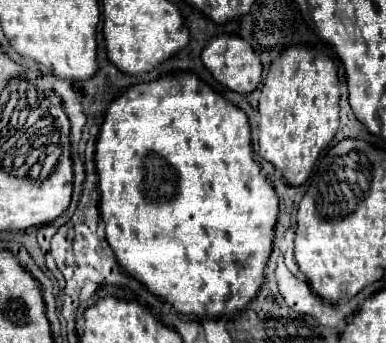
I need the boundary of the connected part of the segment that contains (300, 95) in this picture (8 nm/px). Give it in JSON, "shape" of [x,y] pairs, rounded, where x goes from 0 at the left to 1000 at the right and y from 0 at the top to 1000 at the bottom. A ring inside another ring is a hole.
{"shape":[[[756,134],[736,157],[715,169],[715,181],[699,192],[699,210],[689,216],[679,268],[674,268],[674,449],[710,478],[731,501],[731,513],[746,525],[751,542],[782,542],[793,519],[803,513],[834,440],[860,414],[860,402],[876,385],[876,216],[870,192],[858,169],[824,152],[803,134]]]}

